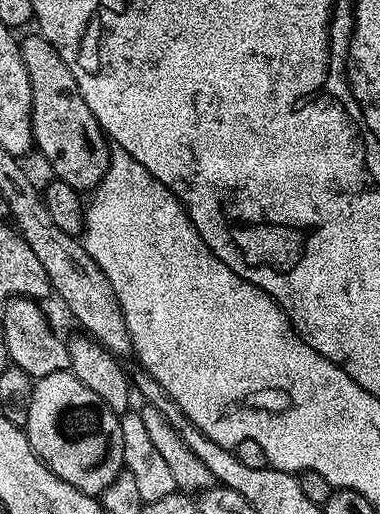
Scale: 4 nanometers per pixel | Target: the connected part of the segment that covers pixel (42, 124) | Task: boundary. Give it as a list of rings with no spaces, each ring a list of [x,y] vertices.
[[[40,35],[20,38],[19,52],[31,87],[29,123],[33,128],[36,152],[45,156],[46,163],[53,168],[52,176],[56,180],[67,183],[78,191],[96,189],[109,166],[111,149],[97,120],[83,103],[71,71],[63,63],[53,44]]]

